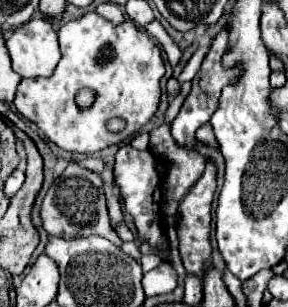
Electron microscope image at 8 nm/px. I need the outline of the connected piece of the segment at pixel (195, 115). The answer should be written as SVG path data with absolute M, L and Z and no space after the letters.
M222 27L222 31L214 37L214 41L212 41L212 45L210 45L210 51L206 53L206 57L204 57L204 61L202 61L202 65L200 65L196 77L192 79L192 89L190 89L190 93L188 93L188 97L186 97L186 101L184 101L184 105L182 105L182 109L180 109L180 113L178 113L178 117L176 117L174 123L170 125L170 133L172 133L174 141L176 141L176 145L187 149L196 149L196 137L194 137L196 129L198 129L200 125L208 123L210 117L212 117L212 113L218 109L222 89L224 89L226 85L236 83L238 77L242 75L242 65L240 65L240 63L238 63L236 67L224 67L222 57L228 53L228 49L230 49L228 27Z

